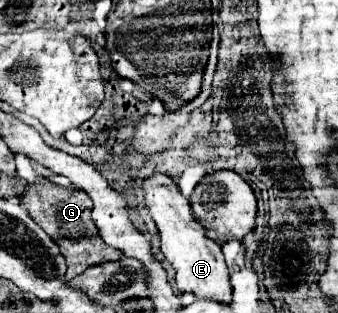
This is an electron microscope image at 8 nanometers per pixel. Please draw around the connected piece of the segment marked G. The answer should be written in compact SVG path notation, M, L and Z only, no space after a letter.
M30 184L26 192L22 194L24 208L30 212L30 216L48 232L48 236L60 246L60 252L66 258L68 272L66 280L72 280L74 276L82 274L88 266L102 264L106 260L120 260L124 254L122 250L116 250L108 246L92 220L92 200L86 192L76 188L64 188L64 186L52 186L52 184Z

